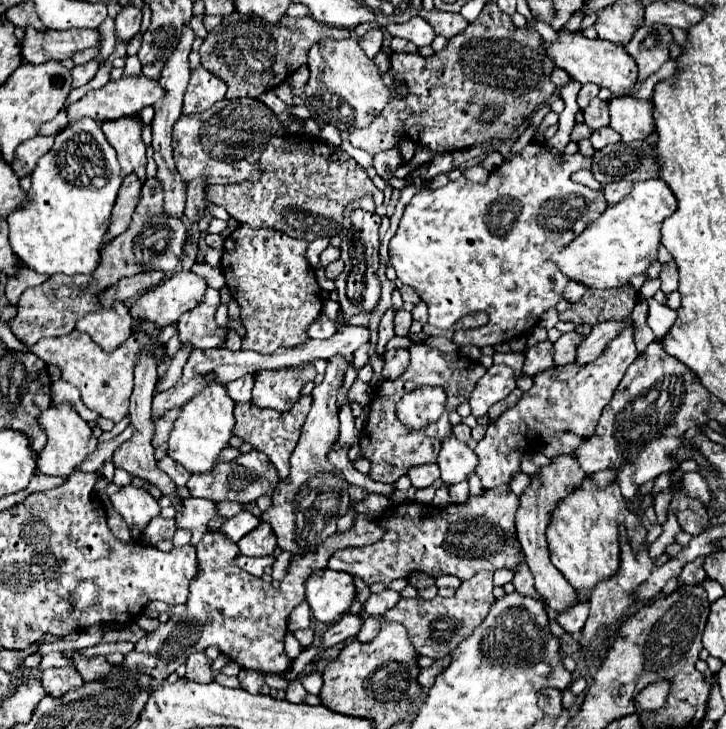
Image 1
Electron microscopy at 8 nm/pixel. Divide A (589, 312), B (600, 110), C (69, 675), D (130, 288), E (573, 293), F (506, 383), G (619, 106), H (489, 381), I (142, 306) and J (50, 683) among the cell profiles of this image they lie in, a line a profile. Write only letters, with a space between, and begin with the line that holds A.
A
B
C J
D
E
F H
G
I

